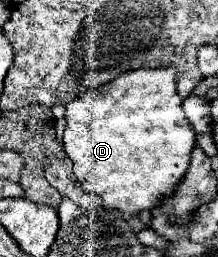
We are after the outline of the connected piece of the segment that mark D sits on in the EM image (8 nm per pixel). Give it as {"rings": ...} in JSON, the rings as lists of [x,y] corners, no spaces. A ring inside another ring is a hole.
{"rings":[[[173,68],[155,70],[135,70],[117,76],[115,80],[75,98],[65,106],[67,128],[63,134],[63,146],[73,162],[73,172],[87,192],[97,194],[103,206],[125,212],[139,214],[141,210],[157,208],[165,198],[175,194],[177,184],[183,180],[191,152],[195,148],[195,130],[181,108],[181,96],[175,86]]]}

